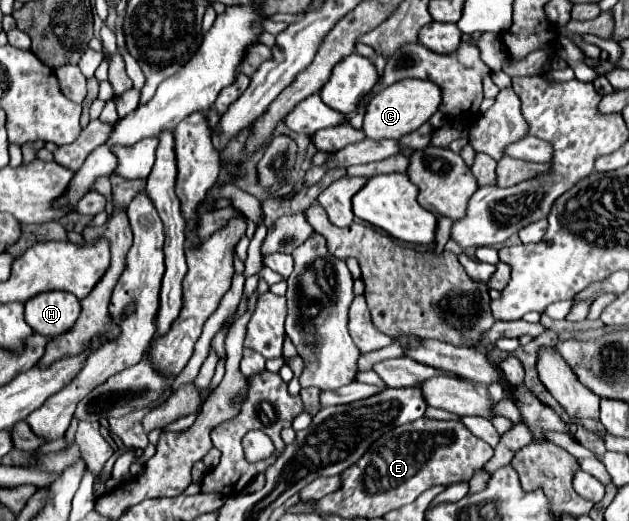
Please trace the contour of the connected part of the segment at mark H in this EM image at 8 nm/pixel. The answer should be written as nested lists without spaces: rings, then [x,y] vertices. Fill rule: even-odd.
[[[65,291],[41,293],[25,305],[25,321],[35,333],[55,339],[67,333],[81,313],[79,299]]]

